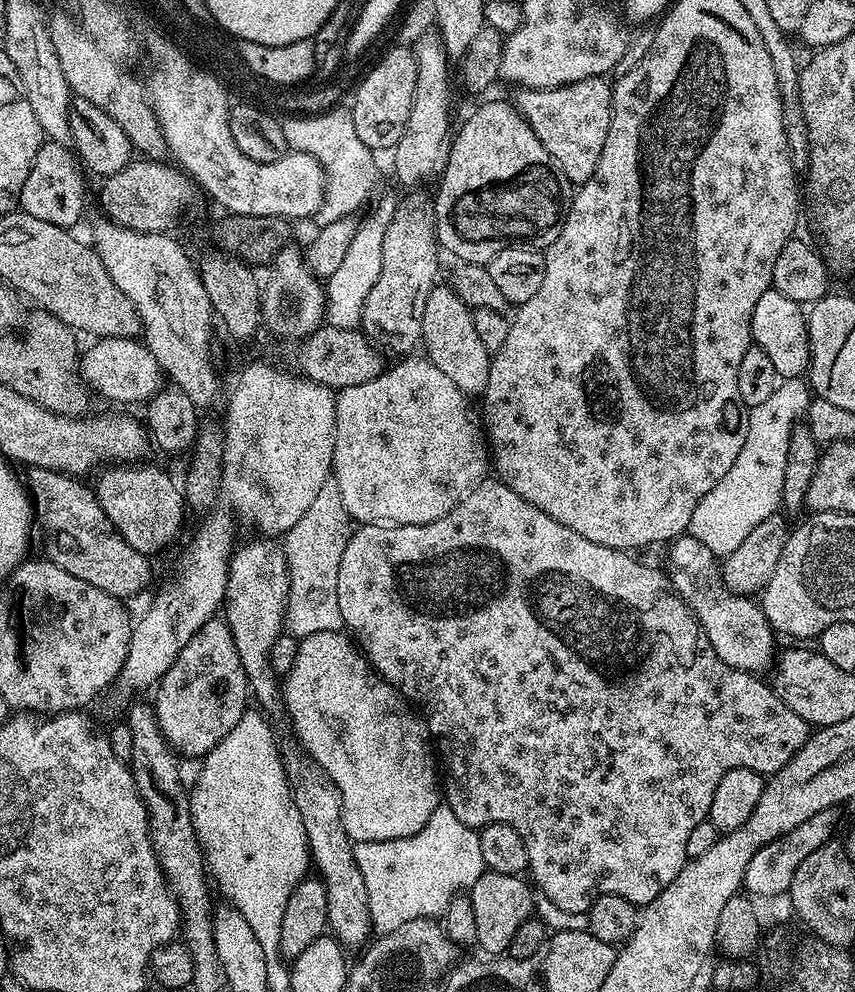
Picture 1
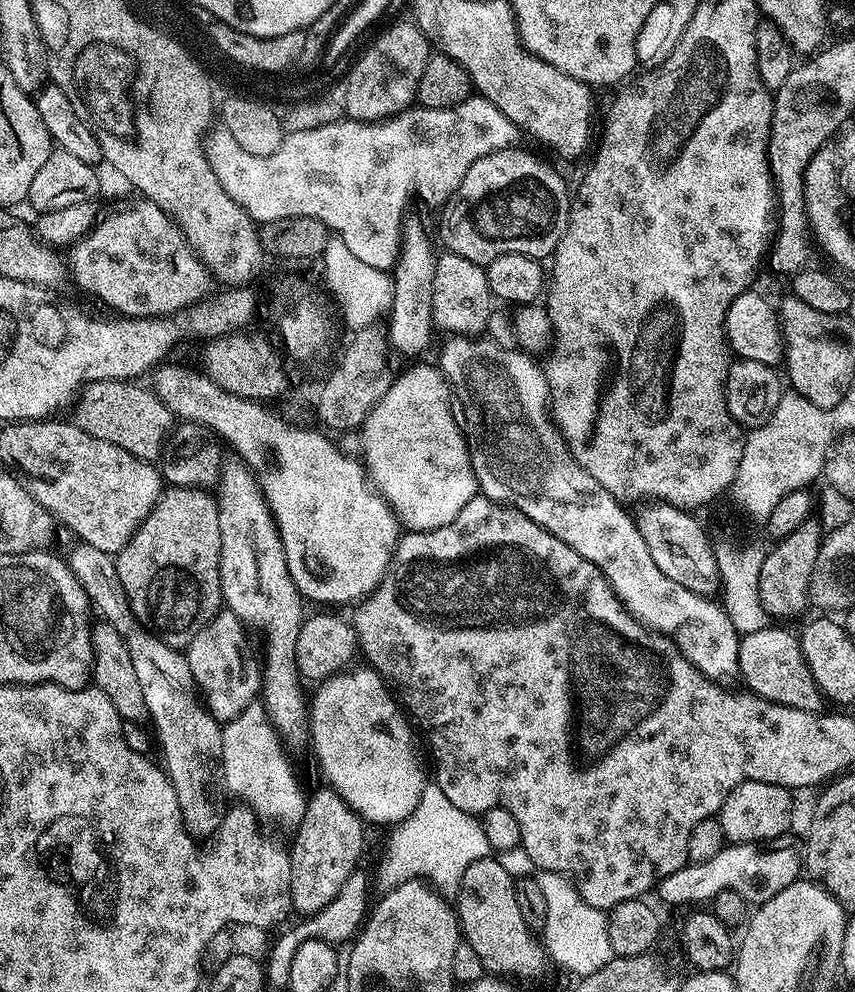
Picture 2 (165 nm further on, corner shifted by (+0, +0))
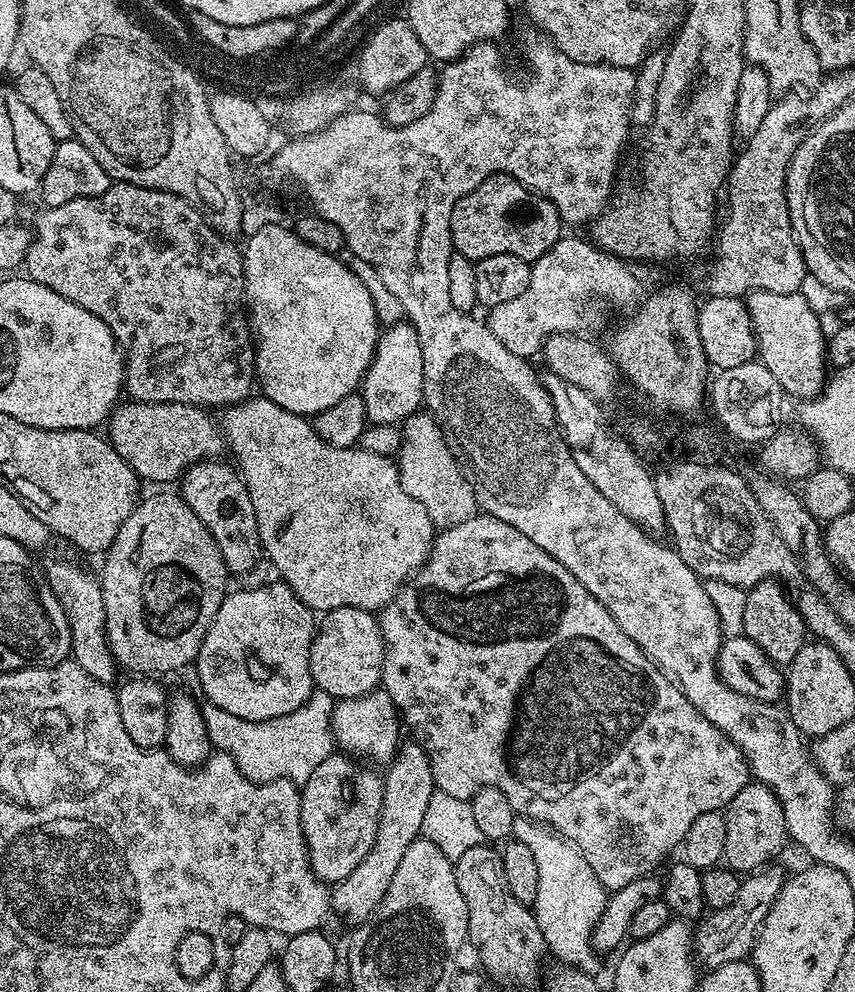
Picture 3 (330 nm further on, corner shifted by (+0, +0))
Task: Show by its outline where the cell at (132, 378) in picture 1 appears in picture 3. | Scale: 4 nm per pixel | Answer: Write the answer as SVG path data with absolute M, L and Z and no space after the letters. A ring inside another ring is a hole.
M249 398L243 404L230 404L223 409L222 431L227 451L236 455L235 467L244 480L246 490L250 494L250 502L254 502L254 514L258 518L258 534L260 535L260 547L263 555L272 559L274 567L280 571L279 579L292 587L294 594L306 607L311 608L313 613L323 614L335 608L366 608L379 610L385 608L395 597L397 592L404 587L406 581L415 573L432 550L434 539L434 525L432 519L424 507L414 498L406 494L406 490L400 484L400 469L395 463L392 464L384 456L376 452L367 452L364 446L355 448L339 448L330 446L318 438L311 423L305 417L294 414L290 410L282 410L272 400L267 398Z

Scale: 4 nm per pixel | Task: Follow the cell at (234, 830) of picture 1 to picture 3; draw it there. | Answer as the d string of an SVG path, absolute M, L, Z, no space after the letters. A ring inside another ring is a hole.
M316 690L301 708L273 720L238 718L210 703L205 703L202 711L213 749L225 752L246 779L259 785L268 784L271 780L291 780L293 784L302 786L310 774L322 766L325 758L333 755L333 707L334 697Z

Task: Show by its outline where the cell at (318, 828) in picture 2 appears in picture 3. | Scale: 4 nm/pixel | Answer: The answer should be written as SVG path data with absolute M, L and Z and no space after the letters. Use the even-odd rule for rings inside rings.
M344 754L327 756L322 766L318 766L299 789L300 822L304 846L308 850L308 864L312 873L329 886L345 880L350 870L370 854L378 834L378 818L384 801L383 779L355 768L347 759L349 757Z

